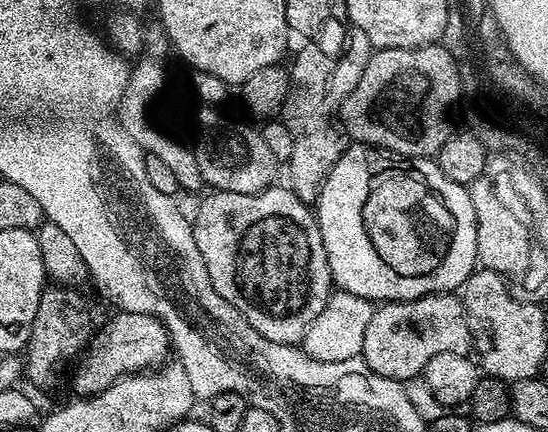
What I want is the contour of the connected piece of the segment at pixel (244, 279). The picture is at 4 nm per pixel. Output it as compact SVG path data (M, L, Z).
M271 185L255 195L217 190L209 194L192 215L192 226L196 249L204 257L212 287L269 343L301 344L311 321L325 309L334 287L315 212L286 185Z

